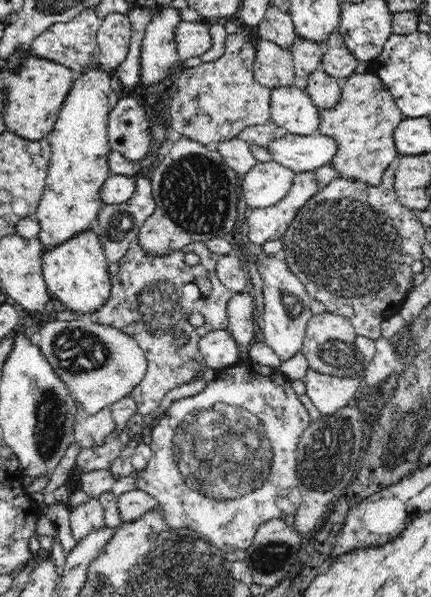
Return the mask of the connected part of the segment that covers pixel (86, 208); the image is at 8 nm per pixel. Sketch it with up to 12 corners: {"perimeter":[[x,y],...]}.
{"perimeter":[[113,73],[62,104],[35,213],[43,252],[90,230],[111,175]]}

